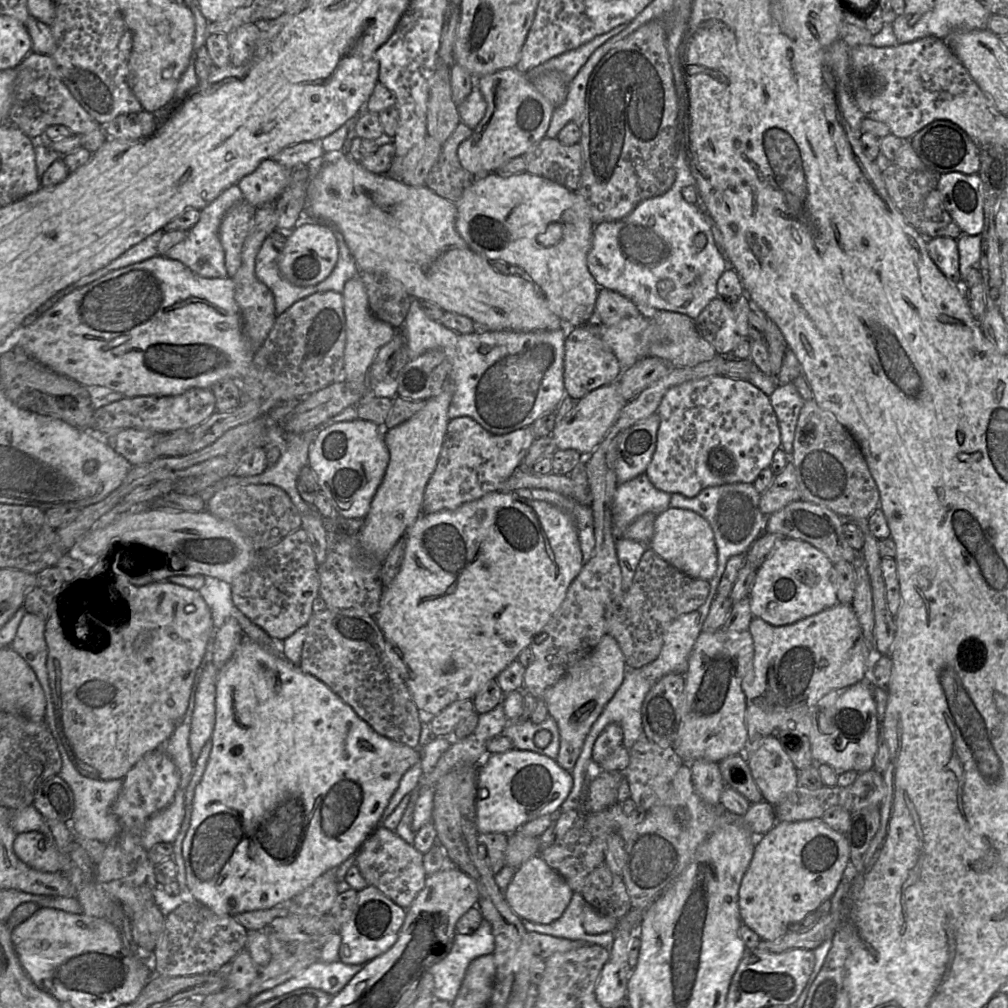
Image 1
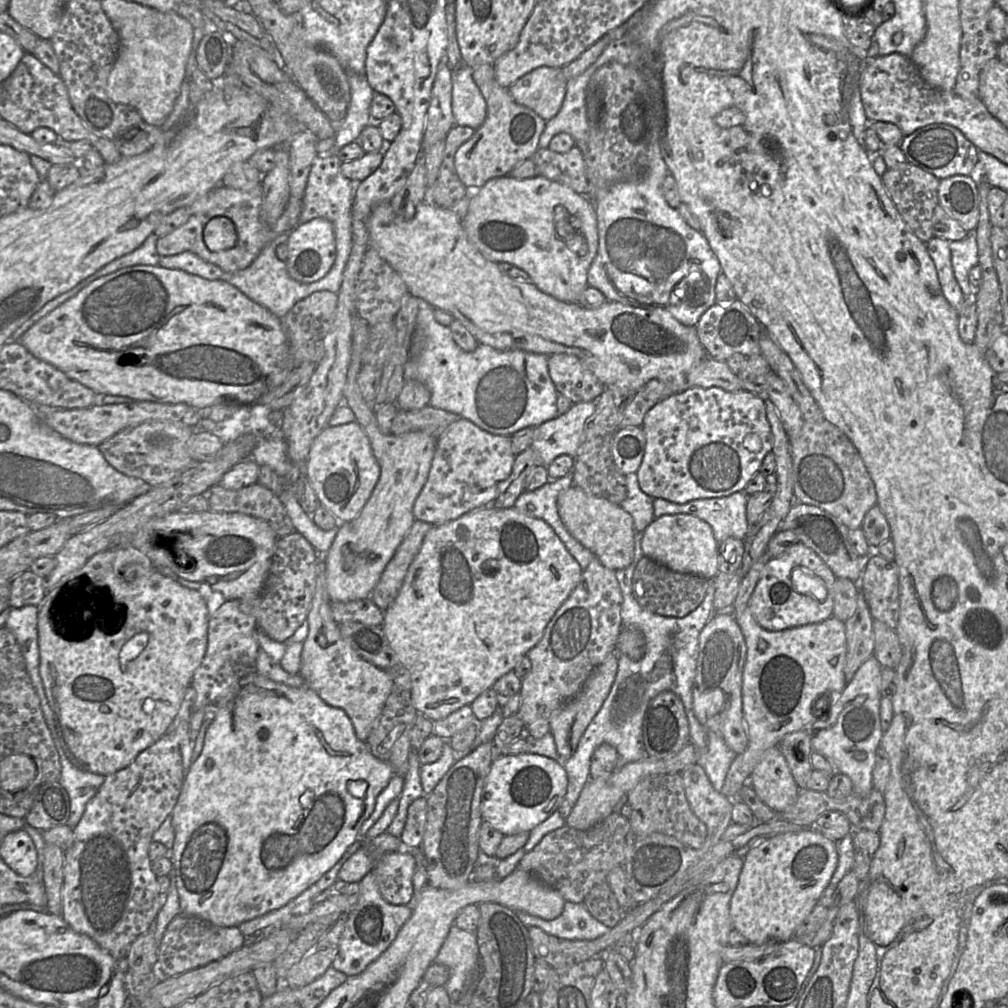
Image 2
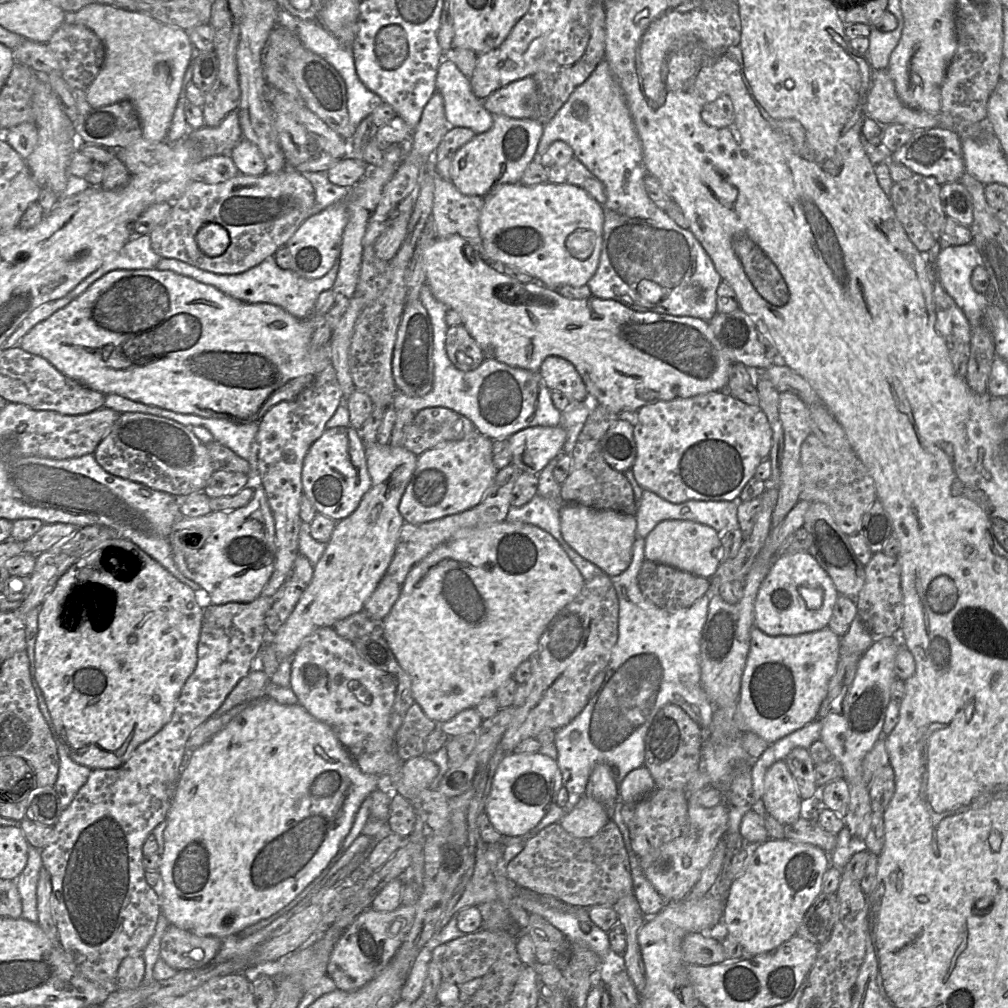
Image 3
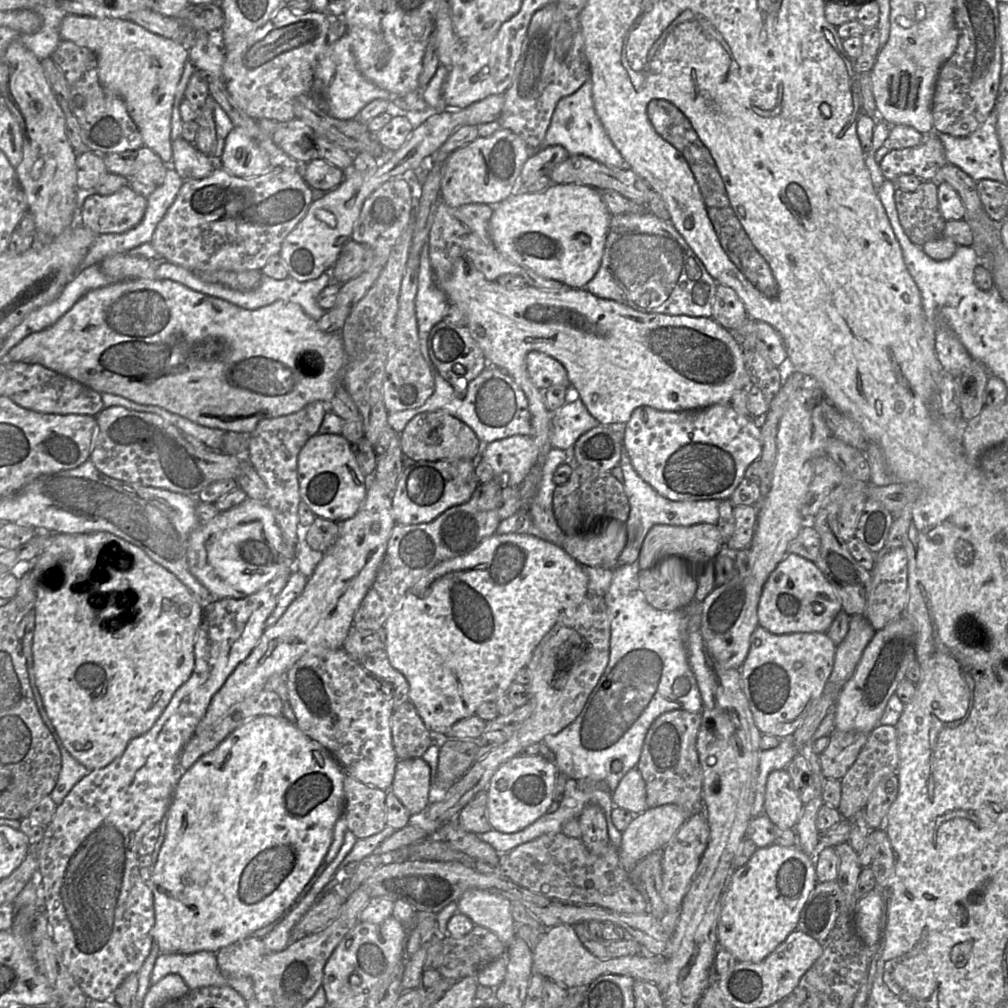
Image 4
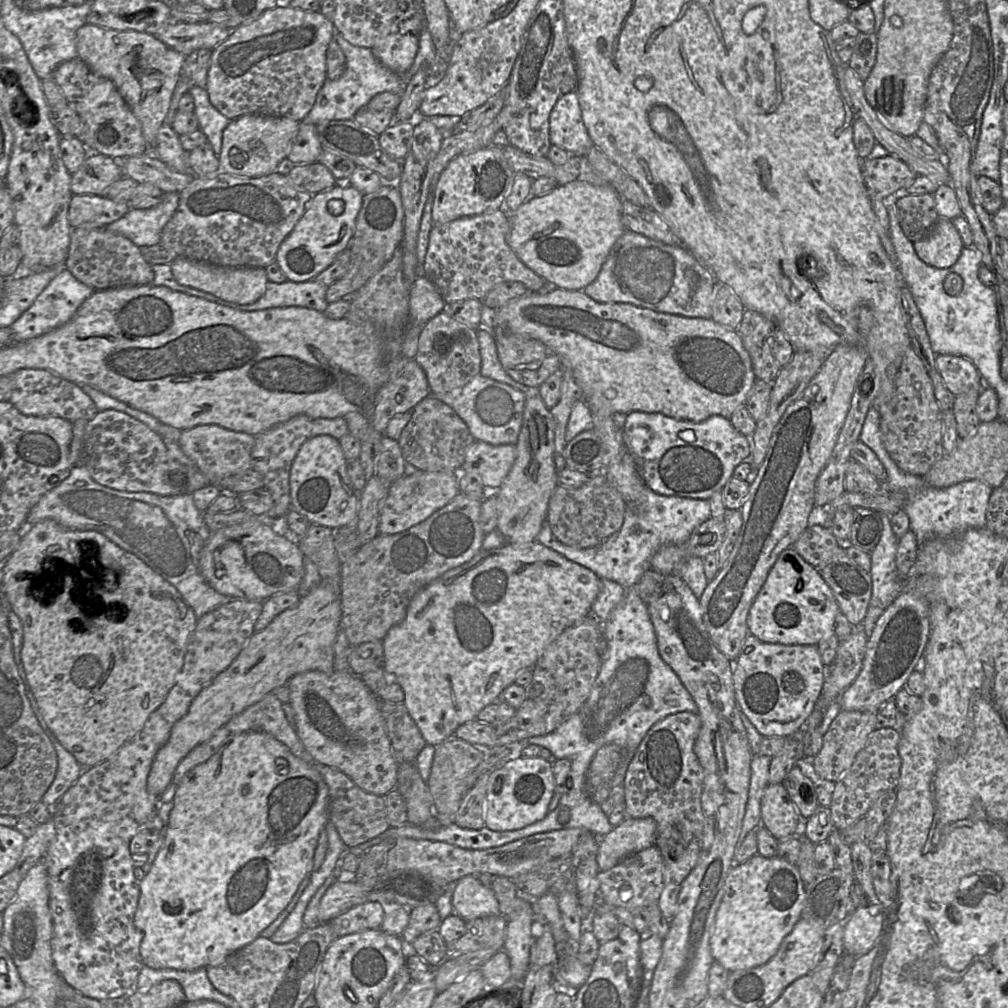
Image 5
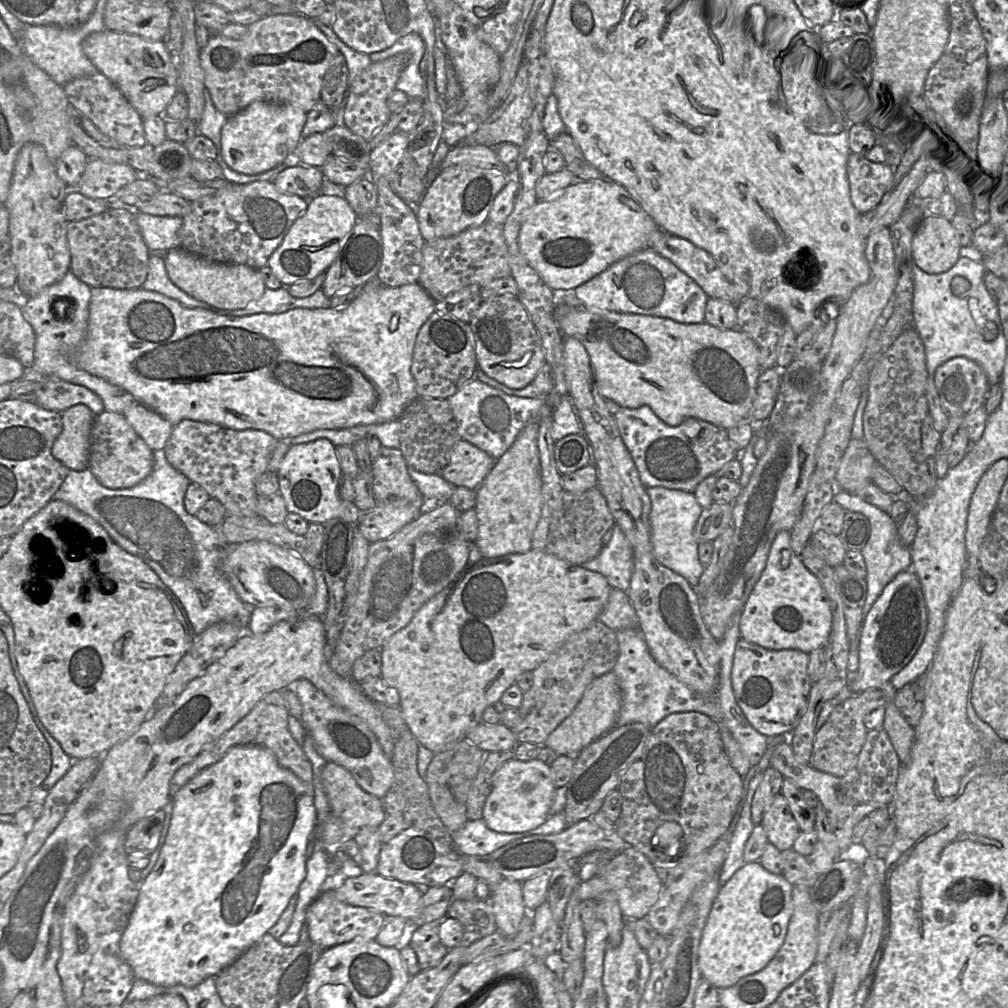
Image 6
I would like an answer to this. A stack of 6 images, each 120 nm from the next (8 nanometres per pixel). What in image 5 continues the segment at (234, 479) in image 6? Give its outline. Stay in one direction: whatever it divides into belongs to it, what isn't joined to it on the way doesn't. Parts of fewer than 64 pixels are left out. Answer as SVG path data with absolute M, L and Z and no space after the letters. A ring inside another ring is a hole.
M199 425L182 430L178 445L194 466L209 479L210 484L240 473L251 467L251 452L255 436L244 432L235 432L216 425Z

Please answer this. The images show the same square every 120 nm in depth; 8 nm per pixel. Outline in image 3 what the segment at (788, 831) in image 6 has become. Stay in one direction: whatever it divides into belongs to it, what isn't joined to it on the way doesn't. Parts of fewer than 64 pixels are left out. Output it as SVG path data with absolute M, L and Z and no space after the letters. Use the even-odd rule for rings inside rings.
M785 760L766 771L761 800L765 811L781 824L794 823L801 816L802 800Z

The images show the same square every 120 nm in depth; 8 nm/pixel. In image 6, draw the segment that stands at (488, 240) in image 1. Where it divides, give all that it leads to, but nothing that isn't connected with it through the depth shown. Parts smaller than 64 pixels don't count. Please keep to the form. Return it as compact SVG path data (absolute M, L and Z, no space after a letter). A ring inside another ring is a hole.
M612 179L610 180L575 180L569 185L564 194L548 200L538 200L523 218L518 245L521 253L529 265L536 270L547 286L556 293L573 293L574 289L589 281L616 261L634 254L640 250L649 248L649 236L652 231L659 228L654 219L646 212L639 200L629 190Z

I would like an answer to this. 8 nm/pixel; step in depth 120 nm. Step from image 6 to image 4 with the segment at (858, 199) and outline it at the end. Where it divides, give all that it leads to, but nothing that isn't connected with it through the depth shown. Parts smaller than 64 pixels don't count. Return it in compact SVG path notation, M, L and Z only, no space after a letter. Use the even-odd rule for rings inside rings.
M939 131L922 134L923 140L917 146L886 154L879 164L884 178L895 181L900 175L910 174L935 184L938 172L948 163L943 143L935 132Z

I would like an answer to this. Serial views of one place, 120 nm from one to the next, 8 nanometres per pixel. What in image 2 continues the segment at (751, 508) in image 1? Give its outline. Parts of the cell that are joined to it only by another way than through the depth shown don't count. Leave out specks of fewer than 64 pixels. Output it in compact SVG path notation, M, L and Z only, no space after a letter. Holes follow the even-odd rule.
M745 491L725 497L696 499L685 504L655 498L654 517L656 519L663 515L693 515L711 526L718 544L728 537L744 540L750 530L746 517L747 500Z

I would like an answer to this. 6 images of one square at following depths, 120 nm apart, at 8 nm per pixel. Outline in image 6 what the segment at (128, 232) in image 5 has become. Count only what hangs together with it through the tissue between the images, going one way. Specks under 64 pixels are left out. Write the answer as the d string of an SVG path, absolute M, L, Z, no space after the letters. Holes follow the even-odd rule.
M138 212L134 216L144 242L150 251L170 250L179 247L181 217L155 216L143 212Z

